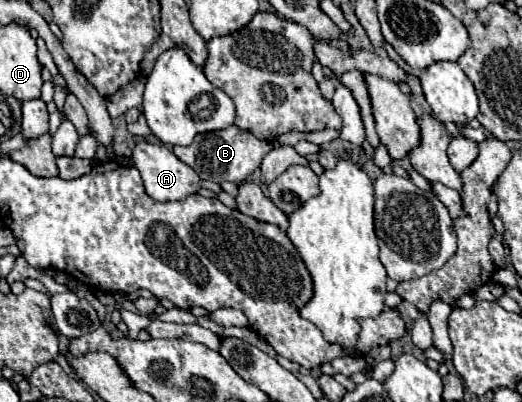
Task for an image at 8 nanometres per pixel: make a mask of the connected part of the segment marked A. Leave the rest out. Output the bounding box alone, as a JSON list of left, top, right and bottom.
[133,141,201,201]

